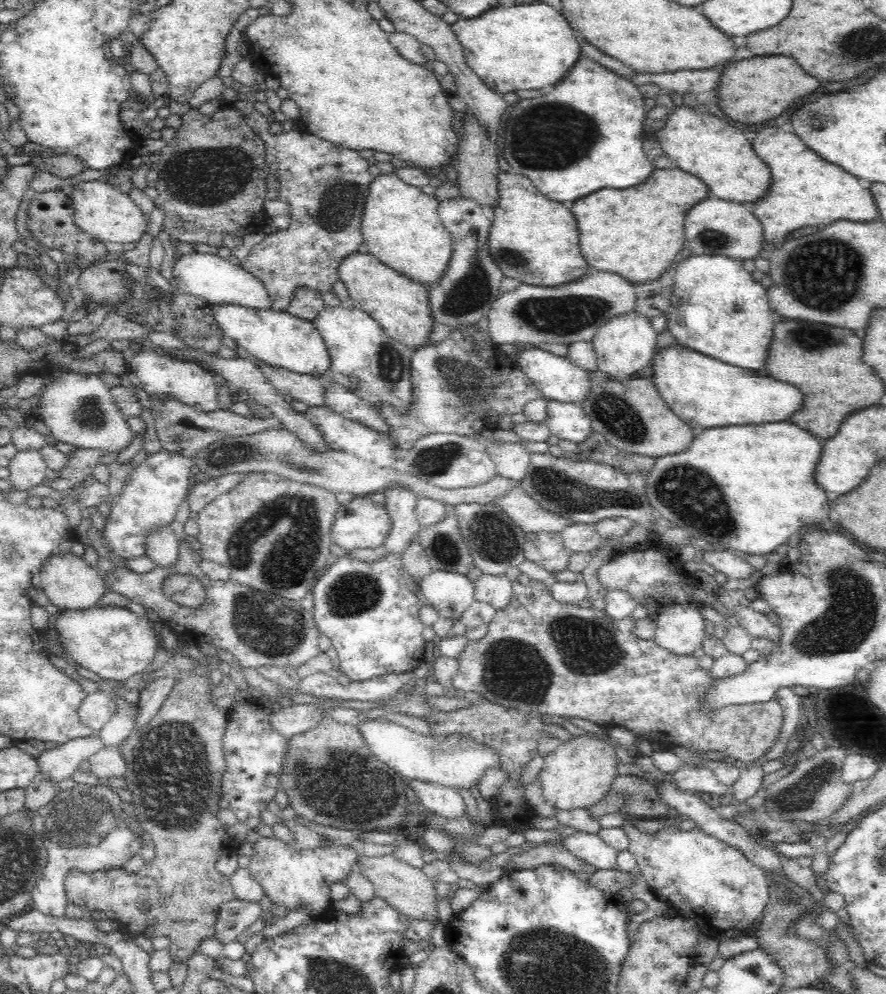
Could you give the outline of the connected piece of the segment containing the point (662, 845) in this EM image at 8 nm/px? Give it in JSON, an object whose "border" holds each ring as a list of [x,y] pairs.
{"border":[[[632,823],[625,824],[622,828],[628,836],[628,850],[636,859],[638,872],[631,874],[631,872],[619,869],[618,866],[610,870],[595,870],[589,879],[592,886],[599,888],[605,894],[620,898],[624,889],[631,890],[633,882],[638,877],[644,877],[646,885],[658,896],[666,899],[676,910],[676,915],[692,919],[699,926],[702,934],[723,942],[735,936],[756,936],[755,924],[760,922],[760,918],[765,912],[765,906],[769,902],[769,882],[765,872],[750,862],[740,849],[699,829],[683,831],[679,830],[677,826],[670,826],[650,835],[639,832]]]}

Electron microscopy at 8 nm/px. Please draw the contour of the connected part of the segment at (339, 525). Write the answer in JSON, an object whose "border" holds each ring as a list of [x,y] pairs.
{"border":[[[368,495],[354,496],[350,502],[339,504],[332,525],[331,537],[334,543],[344,550],[354,548],[376,548],[384,544],[389,530],[391,518],[385,505],[372,501]]]}

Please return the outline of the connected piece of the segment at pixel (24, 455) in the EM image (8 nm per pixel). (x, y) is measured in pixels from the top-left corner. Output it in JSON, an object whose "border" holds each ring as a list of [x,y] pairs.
{"border":[[[30,448],[18,451],[9,463],[10,482],[14,488],[24,491],[39,485],[46,477],[46,469],[41,449]]]}

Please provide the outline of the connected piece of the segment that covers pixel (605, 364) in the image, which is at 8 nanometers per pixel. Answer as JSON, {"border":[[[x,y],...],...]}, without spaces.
{"border":[[[630,310],[610,318],[607,324],[598,328],[596,336],[591,341],[597,354],[597,369],[609,374],[614,380],[638,377],[638,372],[650,365],[656,351],[658,335],[650,318],[637,310]]]}

